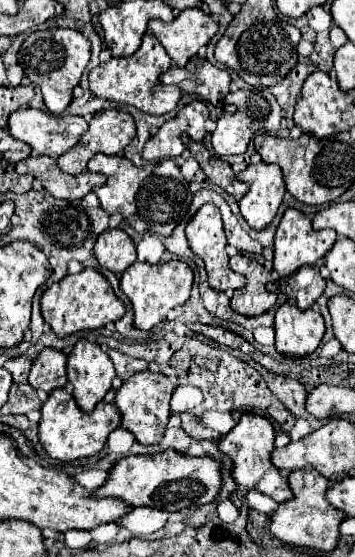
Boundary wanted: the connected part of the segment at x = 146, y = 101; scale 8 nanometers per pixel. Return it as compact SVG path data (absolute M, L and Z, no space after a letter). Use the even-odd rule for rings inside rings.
M146 34L142 38L142 46L128 58L110 58L106 64L96 66L88 74L90 82L90 92L98 98L120 102L134 106L146 114L152 116L162 116L168 114L176 108L180 100L180 88L176 85L164 85L160 82L160 76L172 66L172 58L166 54L164 46L152 36Z

